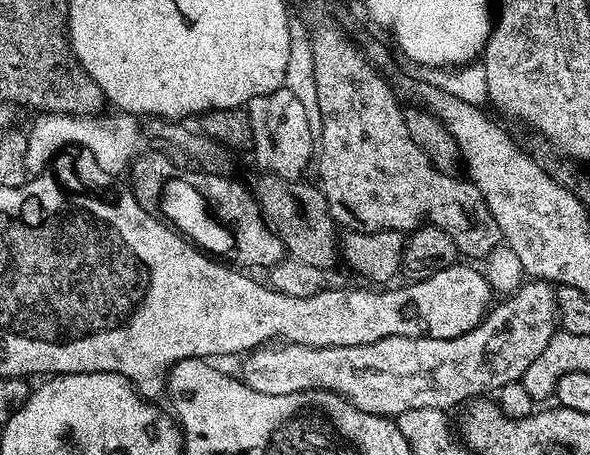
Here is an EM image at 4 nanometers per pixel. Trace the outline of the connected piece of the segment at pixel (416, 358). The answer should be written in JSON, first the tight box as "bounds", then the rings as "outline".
{"bounds":[241,278,557,418],"outline":[[[534,278],[528,279],[526,282],[521,283],[515,292],[500,300],[500,304],[498,301],[483,317],[480,324],[473,326],[473,330],[469,330],[457,338],[433,338],[424,334],[422,336],[390,336],[389,338],[381,338],[372,344],[362,344],[361,346],[321,346],[318,348],[317,346],[305,346],[304,344],[292,344],[290,342],[280,343],[280,348],[260,346],[246,353],[244,360],[247,361],[243,364],[241,379],[244,384],[249,385],[253,390],[257,390],[257,394],[273,394],[276,396],[277,394],[297,394],[298,392],[335,392],[338,396],[346,398],[353,406],[357,406],[357,410],[388,418],[397,418],[405,410],[429,410],[430,408],[452,410],[451,408],[457,407],[458,404],[463,406],[476,398],[498,393],[499,389],[506,386],[506,384],[522,381],[525,370],[529,370],[529,365],[536,360],[537,354],[541,354],[541,350],[545,350],[545,346],[549,346],[549,342],[555,336],[557,331],[555,288],[548,284],[547,281]]]}

